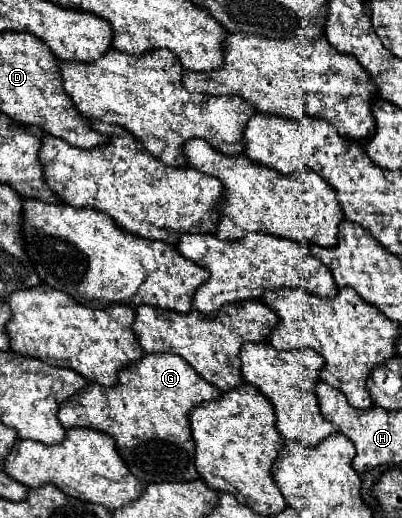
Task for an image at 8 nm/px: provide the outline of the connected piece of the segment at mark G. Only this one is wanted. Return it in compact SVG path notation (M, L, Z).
M153 353L145 355L141 361L131 363L127 369L123 369L119 383L115 387L99 387L97 383L89 383L79 395L67 399L61 405L59 421L65 429L89 427L111 435L129 471L143 483L165 483L165 481L187 483L199 477L195 469L195 443L191 439L189 413L193 407L219 397L221 389L213 387L203 377L199 377L197 371L193 371L193 367L185 359L171 353Z

